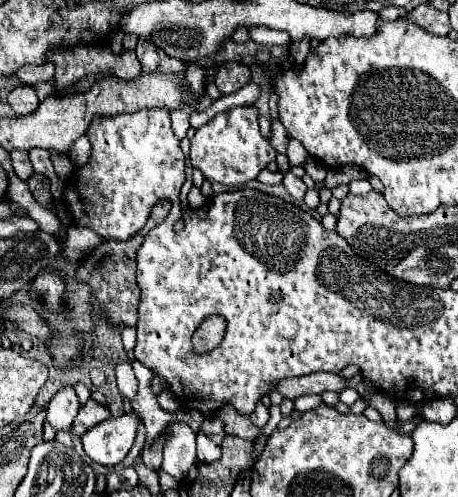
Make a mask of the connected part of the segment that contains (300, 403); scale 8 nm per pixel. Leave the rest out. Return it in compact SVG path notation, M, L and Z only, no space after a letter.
M302 396L302 398L296 398L294 404L296 404L296 410L306 412L306 410L318 408L322 404L322 398L320 396Z

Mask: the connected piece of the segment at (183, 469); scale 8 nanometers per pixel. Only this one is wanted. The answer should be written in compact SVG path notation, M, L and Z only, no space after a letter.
M184 422L168 424L164 434L166 442L162 450L162 470L182 480L182 476L186 476L186 472L196 464L196 434Z

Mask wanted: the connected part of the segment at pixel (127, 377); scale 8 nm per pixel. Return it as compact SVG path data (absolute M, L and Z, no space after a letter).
M120 362L116 366L116 382L118 382L120 394L132 400L138 384L136 384L136 376L134 376L134 370L132 370L130 362Z

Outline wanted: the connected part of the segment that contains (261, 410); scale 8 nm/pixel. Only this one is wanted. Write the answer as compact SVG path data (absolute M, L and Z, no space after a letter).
M256 404L256 410L254 410L254 416L250 416L252 424L262 428L268 420L270 420L270 414L268 414L268 408L264 404Z

